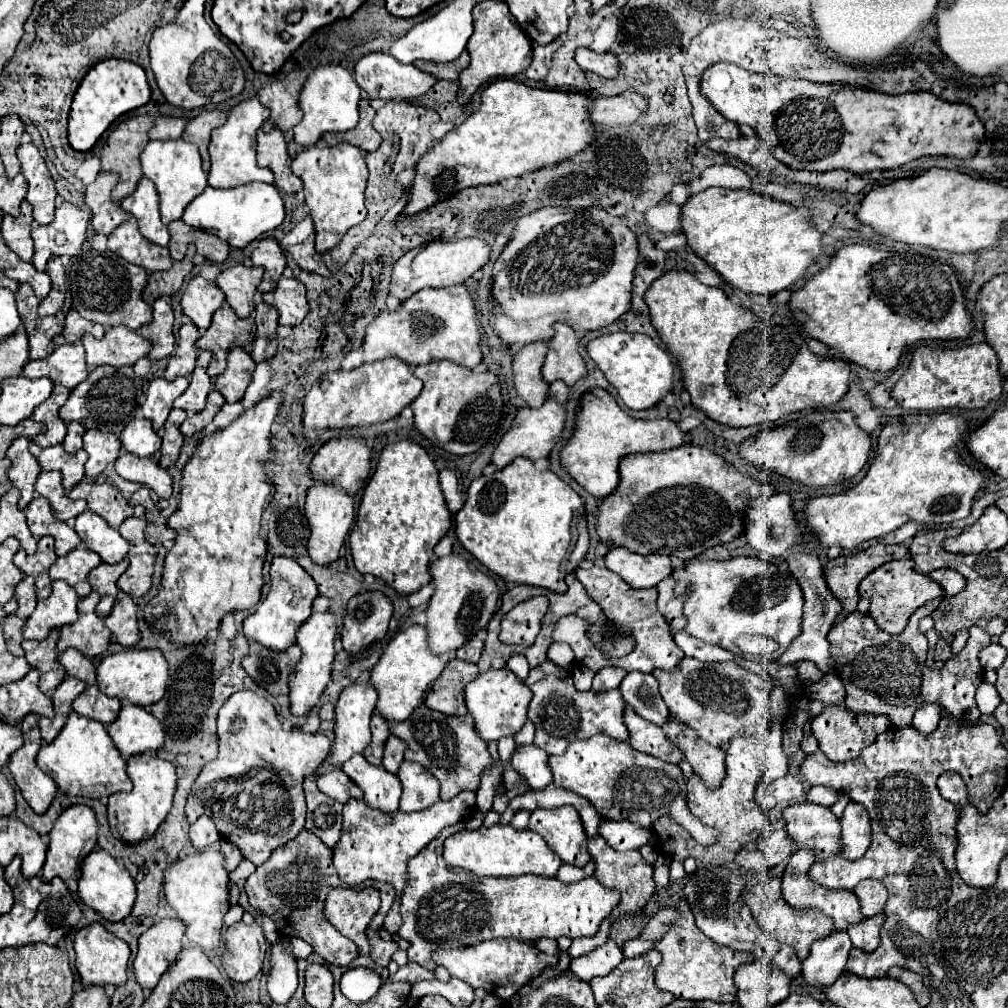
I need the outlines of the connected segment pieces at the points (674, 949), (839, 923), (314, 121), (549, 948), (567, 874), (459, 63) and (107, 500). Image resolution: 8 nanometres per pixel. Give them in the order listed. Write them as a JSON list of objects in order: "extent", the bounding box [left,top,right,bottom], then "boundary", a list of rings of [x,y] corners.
[{"extent":[655,901,753,1003],"boundary":[[[679,901],[677,909],[681,913],[679,921],[673,929],[655,945],[661,953],[661,963],[655,969],[655,983],[659,989],[673,993],[675,999],[691,999],[691,1001],[717,1001],[717,1003],[731,1003],[735,1001],[737,987],[733,983],[733,973],[741,963],[753,961],[753,957],[745,951],[727,949],[725,945],[717,945],[697,929],[693,921],[693,913],[689,911],[687,901]]]},{"extent":[781,849,863,931],"boundary":[[[797,849],[793,853],[793,865],[785,867],[785,873],[781,877],[781,891],[785,895],[787,905],[791,905],[793,909],[817,909],[817,911],[821,911],[823,915],[833,919],[837,931],[845,931],[849,925],[859,923],[863,919],[863,915],[859,911],[859,901],[851,891],[847,891],[847,889],[829,889],[829,887],[823,887],[823,885],[817,885],[817,883],[809,881],[807,869],[811,867],[813,859],[815,859],[813,851]]]},{"extent":[293,65,361,147],"boundary":[[[323,65],[317,67],[305,81],[305,87],[299,95],[299,107],[303,111],[303,119],[293,127],[295,143],[309,147],[315,145],[323,133],[327,131],[347,131],[359,121],[359,101],[361,89],[353,75],[339,65]]]},{"extent":[535,938,560,955],"boundary":[[[540,938],[535,940],[535,947],[542,952],[550,955],[557,955],[560,952],[557,941],[549,938]]]},{"extent":[557,863,595,883],"boundary":[[[587,863],[585,867],[571,867],[571,865],[561,865],[559,873],[557,873],[557,879],[563,881],[563,883],[575,883],[579,879],[585,879],[589,875],[595,873],[595,863]]]},{"extent":[415,51,469,79],"boundary":[[[463,51],[459,55],[457,61],[449,61],[449,63],[433,63],[433,61],[415,61],[415,65],[425,71],[435,75],[437,79],[457,79],[459,73],[469,65],[469,53]]]},{"extent":[69,481,145,529],"boundary":[[[81,481],[79,485],[75,485],[69,491],[69,497],[71,499],[85,499],[87,507],[91,511],[95,511],[97,515],[101,515],[115,529],[123,523],[123,519],[145,513],[143,507],[131,507],[125,501],[125,497],[109,483]]]}]

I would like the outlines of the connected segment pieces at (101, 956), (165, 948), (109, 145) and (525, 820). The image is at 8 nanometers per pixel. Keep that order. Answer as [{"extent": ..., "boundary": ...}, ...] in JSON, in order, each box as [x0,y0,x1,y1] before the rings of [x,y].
[{"extent":[73,923,131,985],"boundary":[[[93,923],[93,925],[79,929],[75,933],[73,947],[77,953],[75,967],[83,985],[109,985],[109,983],[125,985],[127,983],[127,965],[129,965],[129,955],[131,955],[129,945],[117,935],[113,935],[111,931],[107,931],[103,925]]]},{"extent":[133,919,187,989],"boundary":[[[161,919],[159,923],[151,925],[139,937],[139,951],[133,963],[133,971],[137,983],[143,989],[153,989],[165,969],[175,961],[177,953],[183,947],[183,935],[187,925],[179,919]]]},{"extent":[101,117,155,201],"boundary":[[[133,117],[129,121],[123,121],[119,123],[107,137],[103,149],[101,149],[101,169],[103,171],[115,171],[121,175],[117,187],[113,189],[113,199],[115,201],[121,201],[123,197],[131,195],[139,181],[145,177],[143,171],[141,171],[141,163],[139,163],[139,155],[141,155],[141,149],[149,143],[149,129],[153,127],[155,119],[153,117]]]},{"extent":[511,810,531,830],"boundary":[[[518,810],[517,813],[514,813],[511,825],[516,830],[526,830],[528,829],[529,819],[530,819],[531,813],[527,810]]]}]

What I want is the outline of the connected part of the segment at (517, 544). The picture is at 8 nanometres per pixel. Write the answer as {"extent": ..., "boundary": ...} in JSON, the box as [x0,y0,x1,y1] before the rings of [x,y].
{"extent":[455,457,589,593],"boundary":[[[519,457],[501,471],[473,479],[467,495],[469,497],[463,509],[455,515],[455,535],[471,555],[475,555],[487,569],[491,569],[495,575],[503,577],[505,581],[545,587],[555,593],[567,591],[565,577],[573,573],[577,565],[583,561],[583,557],[587,555],[589,533],[587,533],[587,527],[583,525],[579,527],[581,537],[573,539],[571,523],[575,517],[575,511],[585,509],[585,501],[563,479],[559,479],[549,469],[539,471],[531,459]]]}

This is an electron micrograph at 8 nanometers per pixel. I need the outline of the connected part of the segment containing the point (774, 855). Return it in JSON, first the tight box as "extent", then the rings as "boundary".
{"extent":[759,831,795,867],"boundary":[[[773,831],[761,845],[759,845],[761,853],[767,859],[767,865],[773,867],[777,863],[781,863],[783,859],[787,859],[793,851],[795,851],[795,843],[793,839],[787,835],[787,831]]]}

